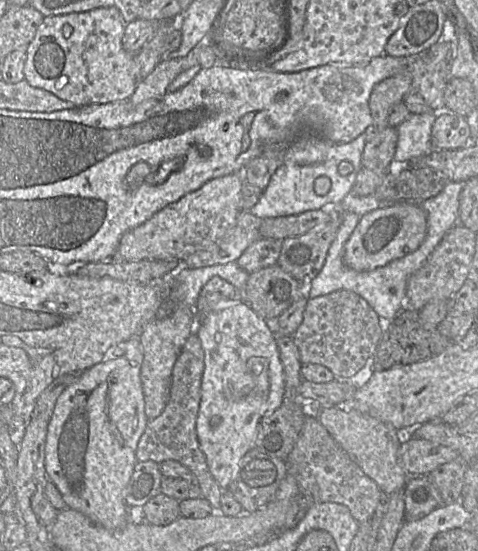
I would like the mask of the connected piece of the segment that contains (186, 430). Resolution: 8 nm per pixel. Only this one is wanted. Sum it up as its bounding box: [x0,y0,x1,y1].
[136,332,223,511]

